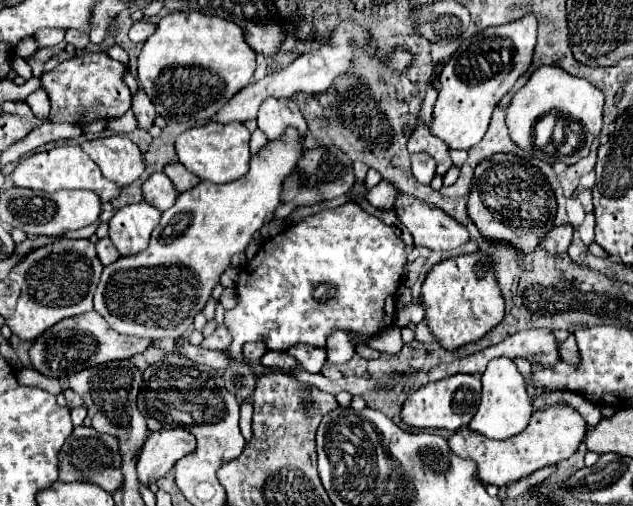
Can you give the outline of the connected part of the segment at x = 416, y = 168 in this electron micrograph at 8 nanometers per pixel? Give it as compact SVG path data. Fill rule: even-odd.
M413 154L411 156L411 174L421 182L421 184L429 184L435 176L435 160L431 160L431 156L427 154Z

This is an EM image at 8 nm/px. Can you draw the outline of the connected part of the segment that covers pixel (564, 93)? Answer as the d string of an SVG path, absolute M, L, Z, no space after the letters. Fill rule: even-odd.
M559 66L537 68L531 74L529 82L513 96L513 100L507 108L507 126L509 126L509 134L511 134L513 142L517 142L525 150L531 150L533 148L533 126L547 112L563 112L565 116L571 116L573 120L581 122L581 126L585 128L585 136L587 136L585 146L579 148L579 154L559 156L557 160L561 160L565 164L575 164L579 158L587 156L591 142L603 128L603 92L597 86L593 86L591 82L587 82L585 78L577 78Z

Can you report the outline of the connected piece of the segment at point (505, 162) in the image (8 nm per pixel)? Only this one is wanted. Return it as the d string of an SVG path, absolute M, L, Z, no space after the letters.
M497 152L491 160L483 160L483 164L475 168L467 212L479 232L491 242L511 244L517 252L531 254L551 230L557 202L547 178L537 166L517 154Z

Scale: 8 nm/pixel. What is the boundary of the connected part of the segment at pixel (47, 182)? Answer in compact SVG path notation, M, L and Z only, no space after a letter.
M75 144L75 146L57 146L45 152L35 152L33 156L19 160L19 164L15 166L15 170L11 172L11 184L19 186L19 188L31 188L31 190L41 190L41 192L55 192L55 190L93 190L101 202L111 202L113 198L119 196L119 186L111 184L101 172L99 168L95 168L93 160L87 160L87 154Z

